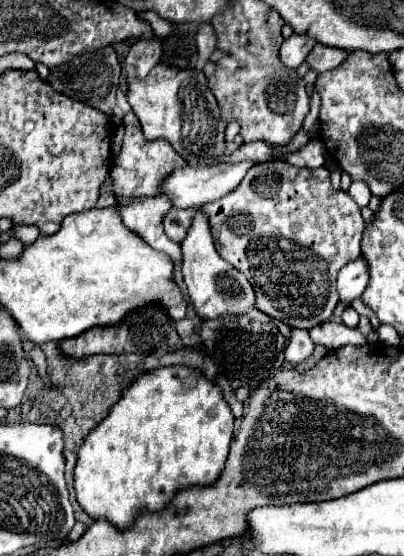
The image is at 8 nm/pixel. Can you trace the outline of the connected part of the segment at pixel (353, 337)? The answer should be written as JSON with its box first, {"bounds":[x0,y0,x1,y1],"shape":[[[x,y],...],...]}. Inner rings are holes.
{"bounds":[310,321,368,351],"shape":[[[326,321],[322,325],[316,325],[310,329],[310,337],[316,345],[324,345],[330,351],[346,347],[346,345],[366,345],[368,339],[366,335],[362,335],[358,329],[350,329],[344,323],[334,323],[334,321]]]}

